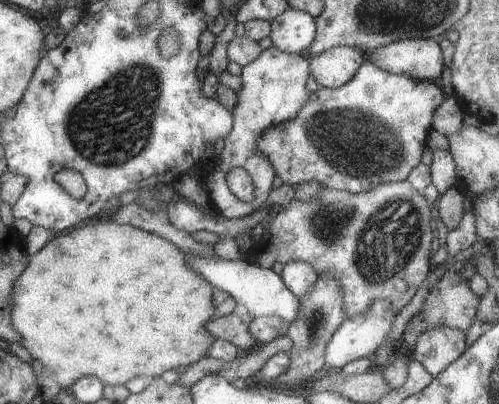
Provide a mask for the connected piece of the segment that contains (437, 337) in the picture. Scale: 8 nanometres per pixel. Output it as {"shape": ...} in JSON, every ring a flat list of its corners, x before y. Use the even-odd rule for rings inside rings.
{"shape":[[443,326,430,327,418,337,412,358,421,362,435,377,458,360,466,347,465,331]]}

